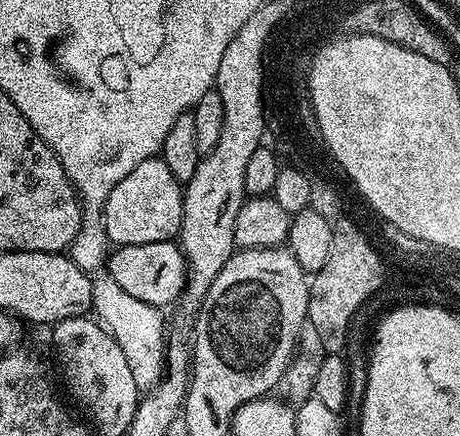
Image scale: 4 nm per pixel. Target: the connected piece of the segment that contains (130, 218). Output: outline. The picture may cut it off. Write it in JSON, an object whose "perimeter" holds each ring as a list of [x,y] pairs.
{"perimeter":[[[161,156],[149,157],[134,168],[116,187],[112,187],[112,195],[108,195],[106,206],[102,212],[102,228],[106,230],[106,237],[111,246],[139,245],[140,243],[160,243],[175,240],[182,232],[182,194],[183,182],[168,171],[168,163],[162,161]]]}

